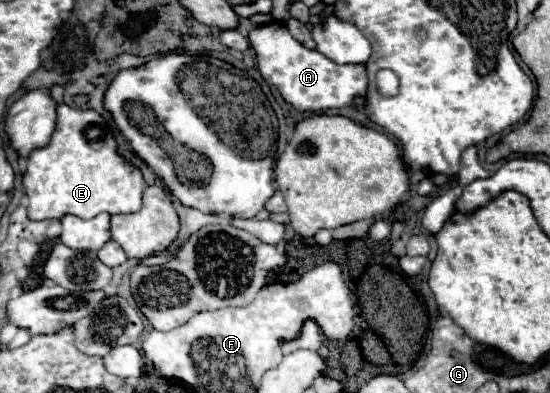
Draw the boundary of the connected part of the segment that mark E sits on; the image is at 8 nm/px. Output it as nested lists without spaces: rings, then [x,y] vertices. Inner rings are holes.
[[[58,104],[56,130],[50,144],[36,148],[28,156],[24,186],[28,194],[28,218],[48,220],[74,214],[78,218],[94,218],[100,212],[130,214],[140,210],[142,192],[146,188],[136,166],[118,154],[116,128],[94,110],[78,110]]]

